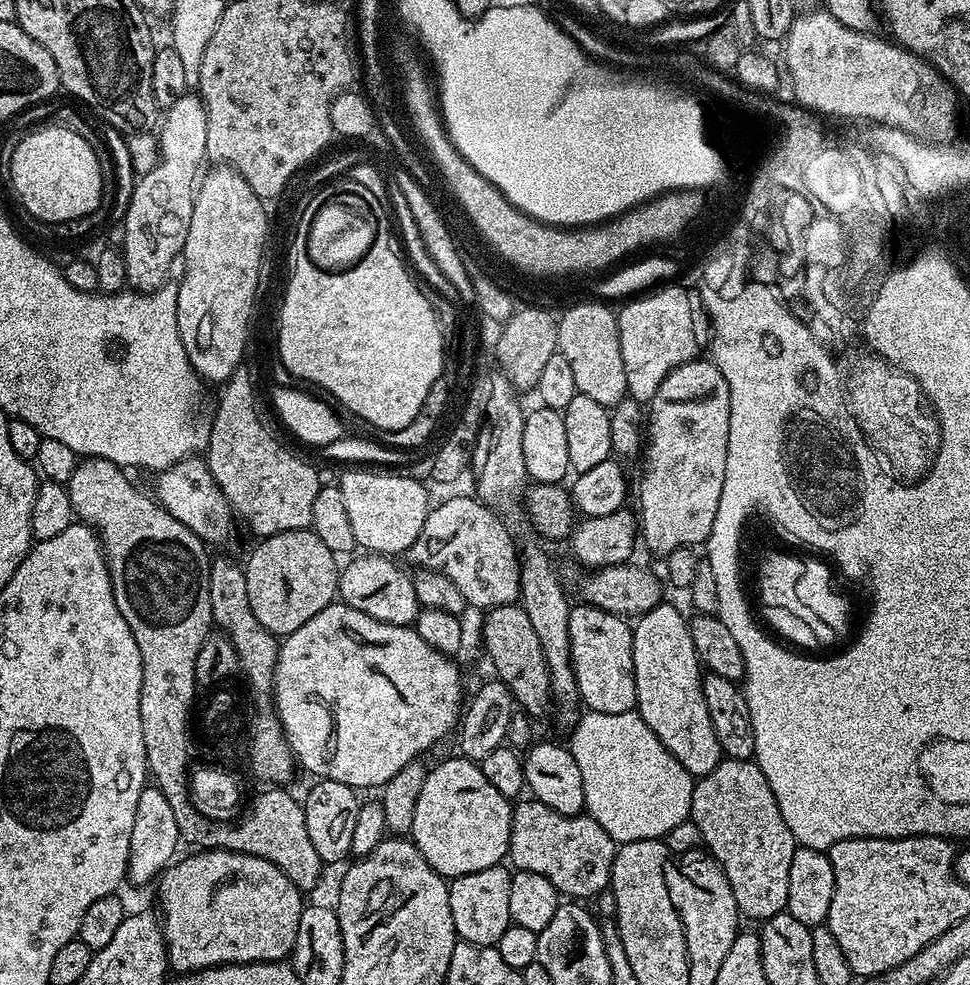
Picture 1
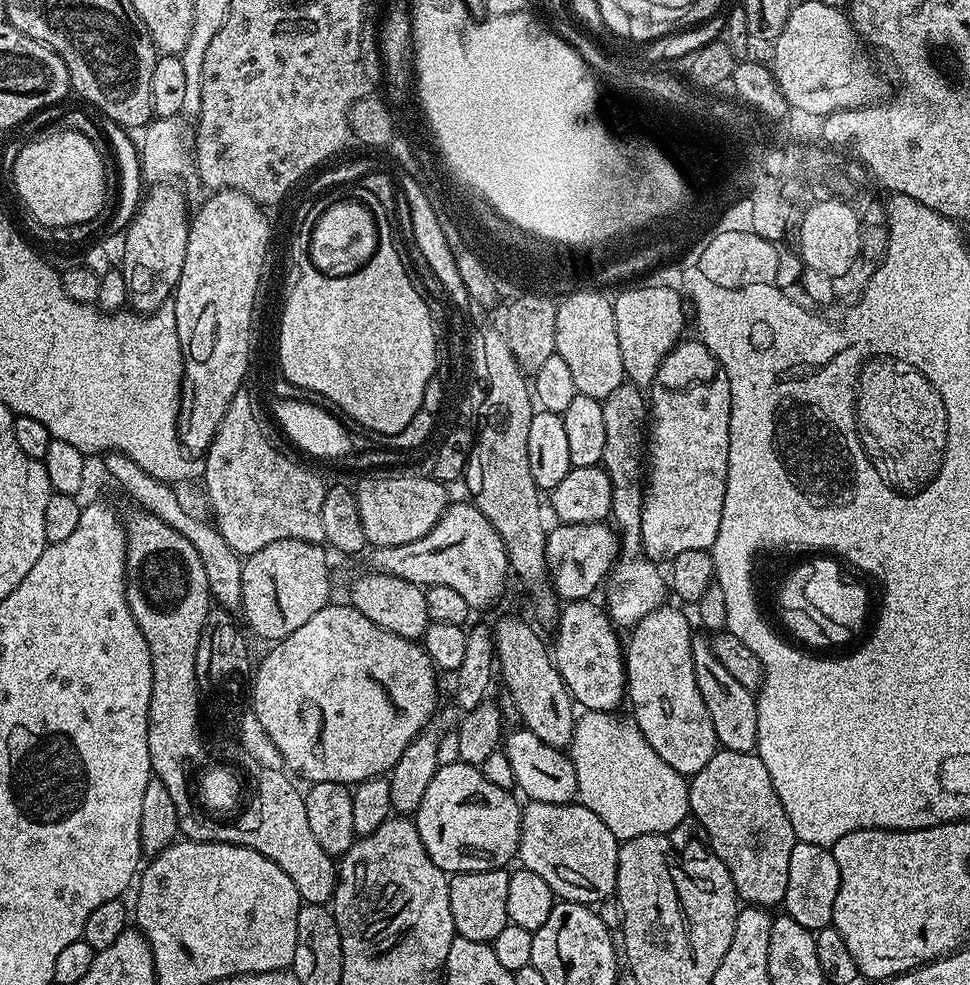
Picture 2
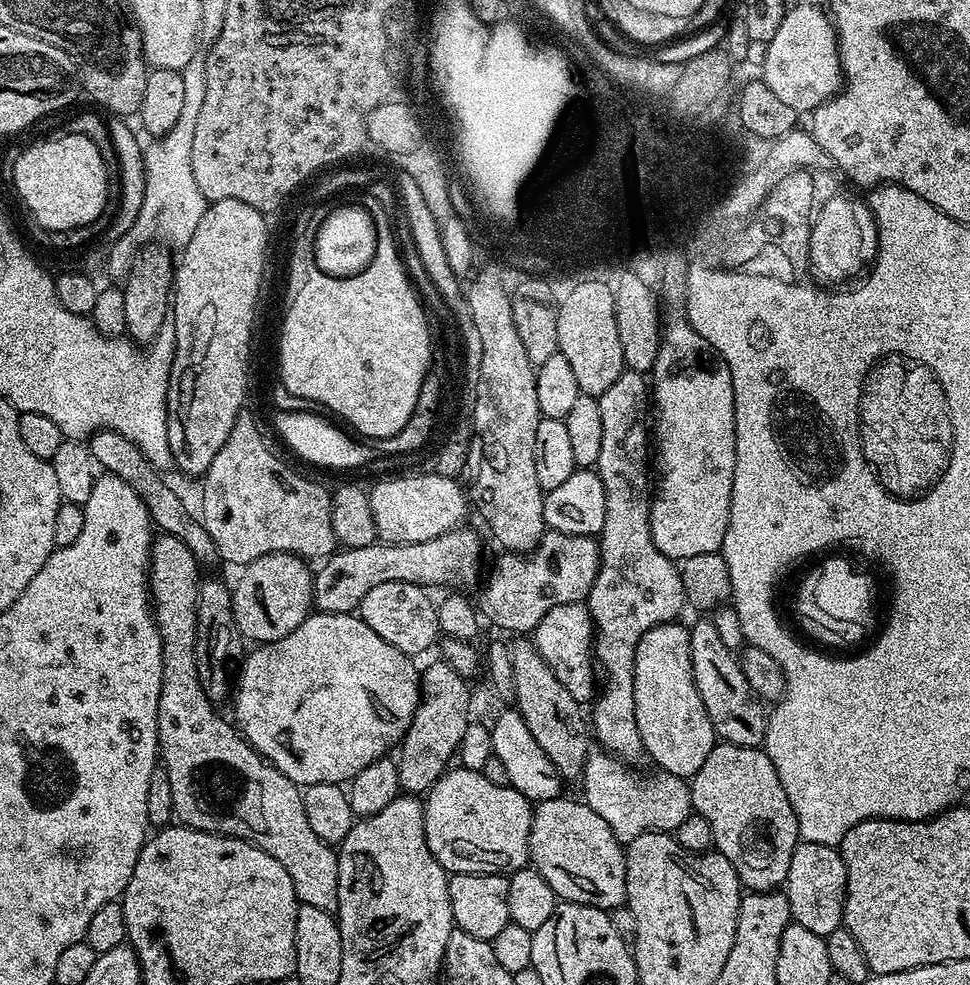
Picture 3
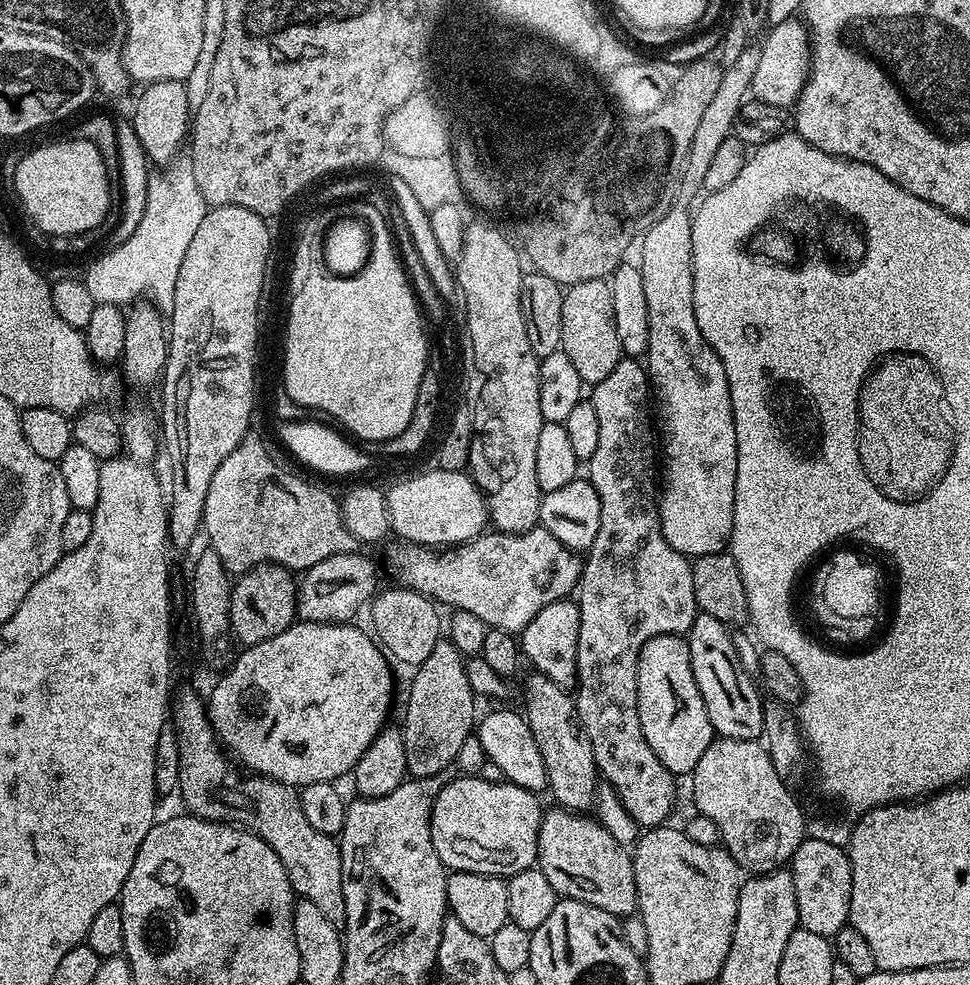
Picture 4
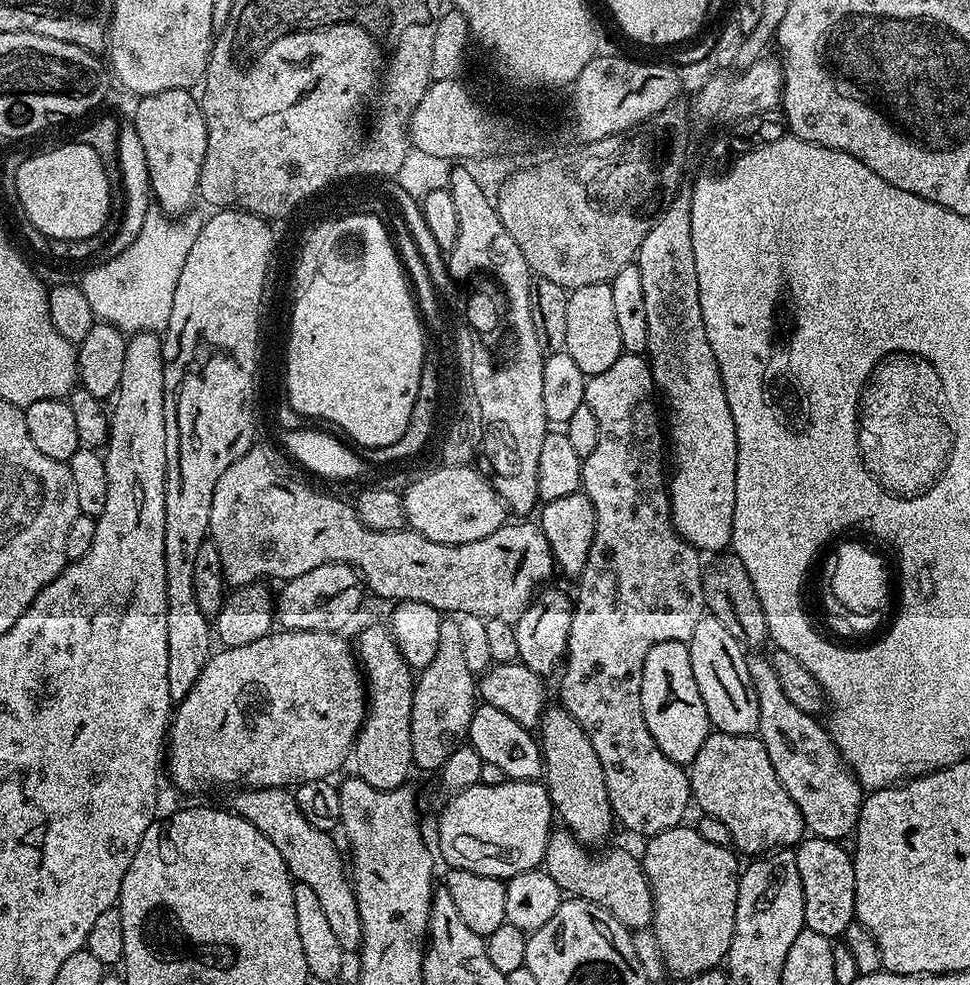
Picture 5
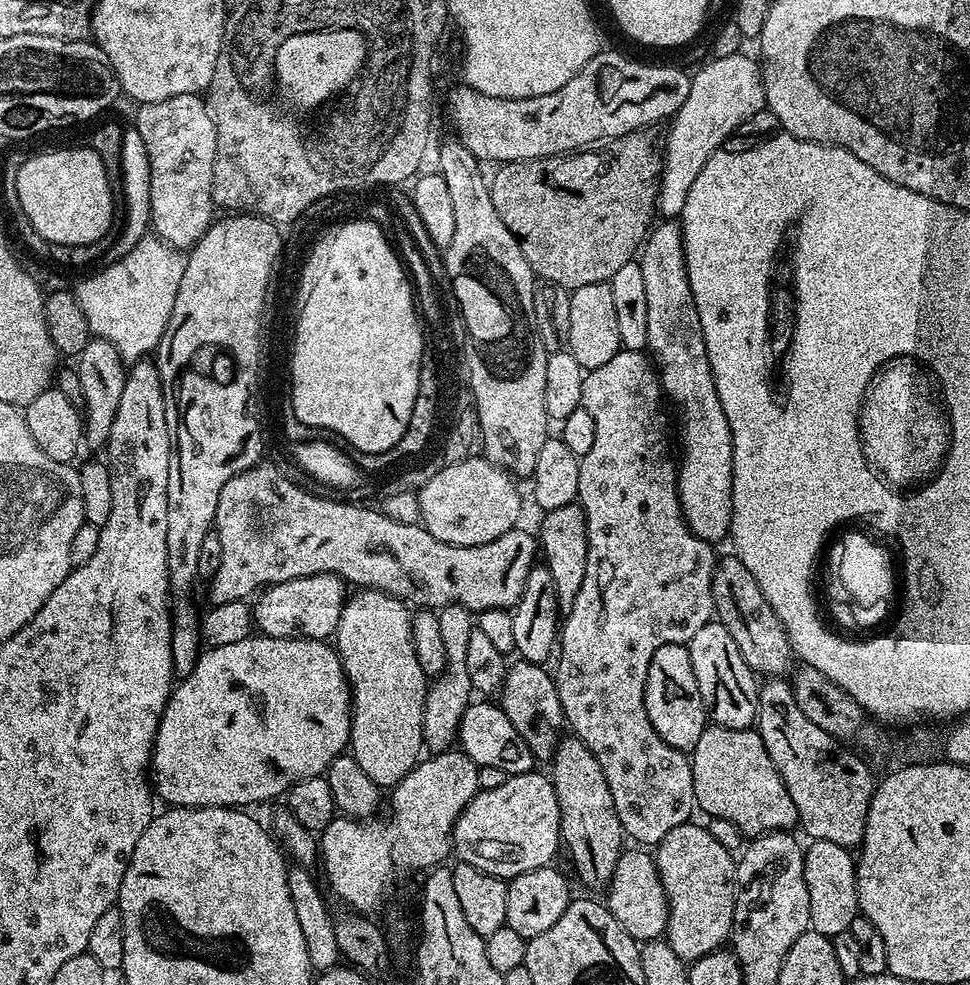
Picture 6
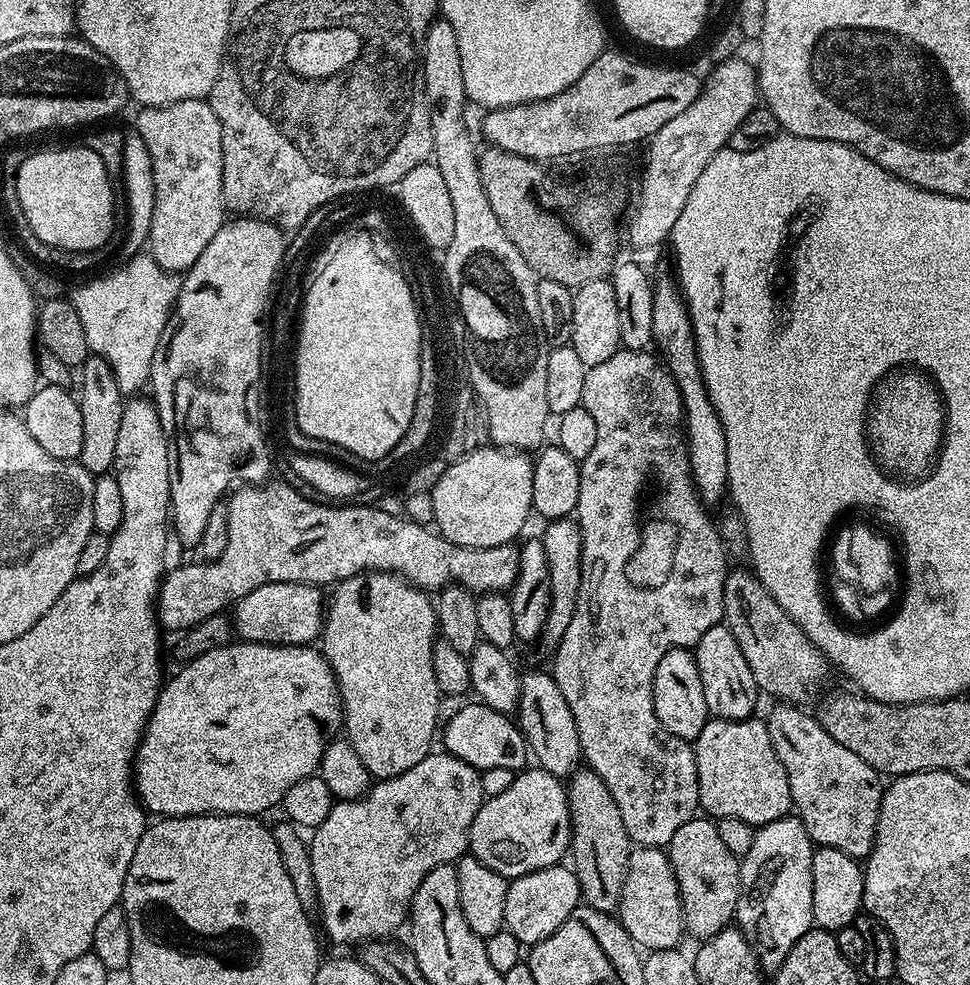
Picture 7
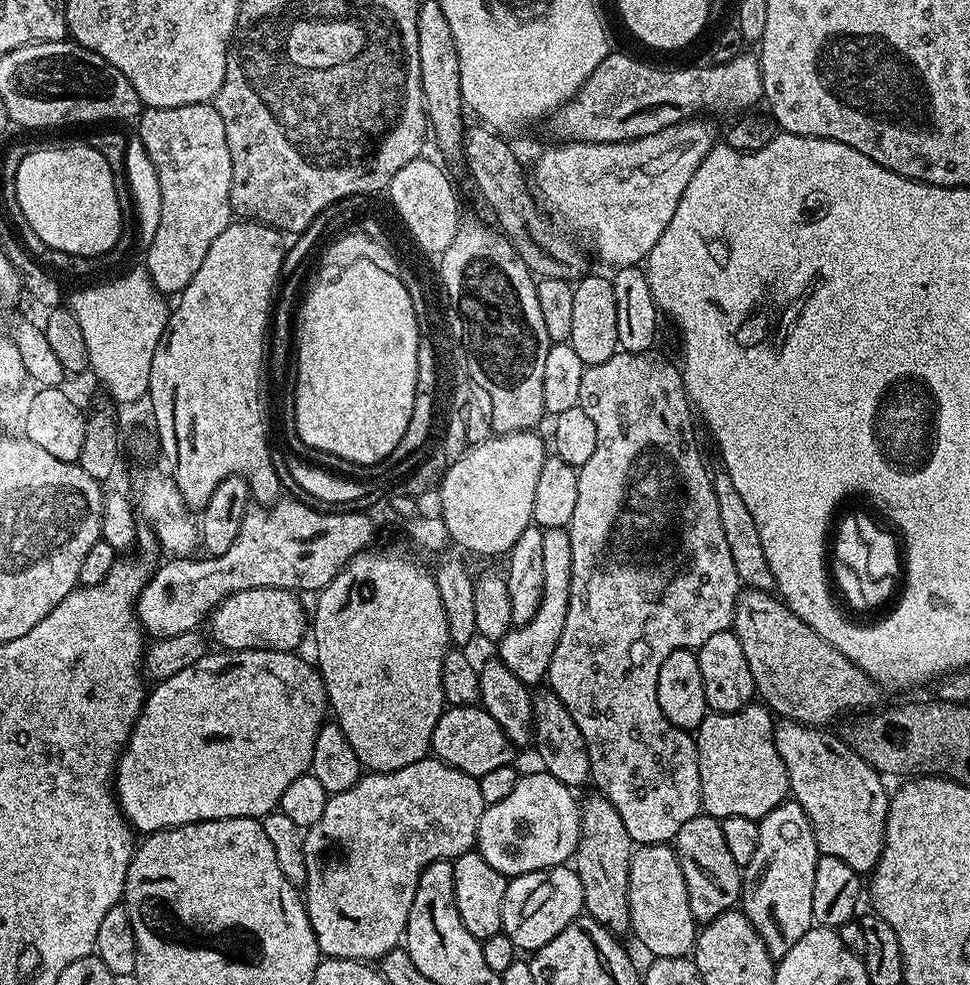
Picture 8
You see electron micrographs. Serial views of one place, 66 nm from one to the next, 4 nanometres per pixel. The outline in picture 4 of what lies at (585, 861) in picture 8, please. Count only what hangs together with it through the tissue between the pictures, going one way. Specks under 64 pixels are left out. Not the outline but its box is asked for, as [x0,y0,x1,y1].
[522,674,598,813]

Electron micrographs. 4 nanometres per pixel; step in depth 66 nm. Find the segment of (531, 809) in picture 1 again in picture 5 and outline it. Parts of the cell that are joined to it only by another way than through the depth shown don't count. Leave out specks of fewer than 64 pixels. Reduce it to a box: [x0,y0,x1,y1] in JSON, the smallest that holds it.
[543,831,652,930]

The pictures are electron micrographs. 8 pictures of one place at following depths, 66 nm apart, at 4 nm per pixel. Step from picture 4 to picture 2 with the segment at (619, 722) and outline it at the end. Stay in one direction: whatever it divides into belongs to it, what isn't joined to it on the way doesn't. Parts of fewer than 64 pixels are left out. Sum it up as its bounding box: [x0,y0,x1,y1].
[602,382,666,630]

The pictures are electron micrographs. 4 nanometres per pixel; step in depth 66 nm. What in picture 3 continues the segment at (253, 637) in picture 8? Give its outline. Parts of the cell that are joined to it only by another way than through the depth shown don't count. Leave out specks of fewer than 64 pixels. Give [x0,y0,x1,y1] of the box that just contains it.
[312,526,482,613]

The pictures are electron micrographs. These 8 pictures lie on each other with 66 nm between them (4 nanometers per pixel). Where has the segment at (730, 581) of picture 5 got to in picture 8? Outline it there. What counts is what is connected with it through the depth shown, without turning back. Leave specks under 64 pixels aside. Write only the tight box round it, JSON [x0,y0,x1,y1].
[732,587,881,726]

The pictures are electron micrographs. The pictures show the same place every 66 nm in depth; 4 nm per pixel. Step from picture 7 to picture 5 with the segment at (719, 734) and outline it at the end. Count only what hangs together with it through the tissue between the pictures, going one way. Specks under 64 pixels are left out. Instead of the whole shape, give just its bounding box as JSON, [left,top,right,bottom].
[690,731,805,858]

